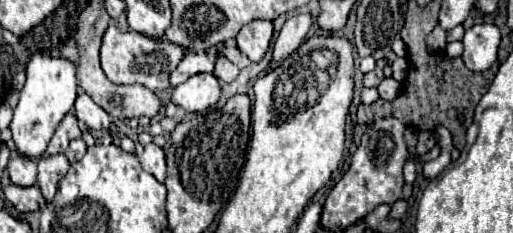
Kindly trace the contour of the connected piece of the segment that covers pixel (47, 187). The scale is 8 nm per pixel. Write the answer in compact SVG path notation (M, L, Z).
M64 154L56 156L42 156L38 162L38 188L42 190L42 196L46 202L52 202L58 190L60 178L68 172L68 158Z

